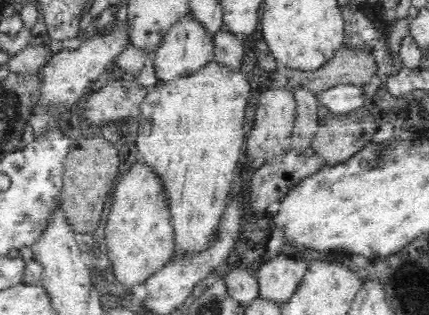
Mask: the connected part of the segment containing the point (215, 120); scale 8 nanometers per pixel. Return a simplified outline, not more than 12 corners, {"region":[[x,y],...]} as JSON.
{"region":[[214,59],[149,89],[136,137],[204,250],[245,145],[251,83]]}

